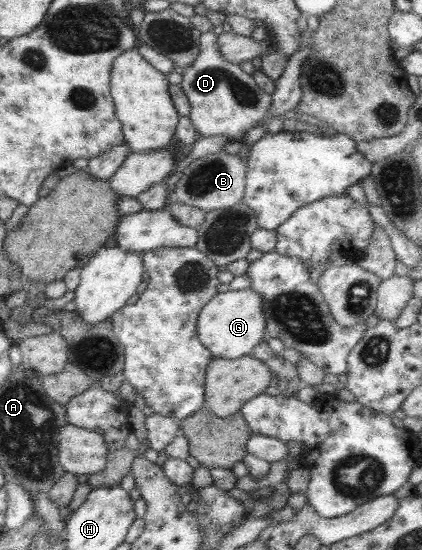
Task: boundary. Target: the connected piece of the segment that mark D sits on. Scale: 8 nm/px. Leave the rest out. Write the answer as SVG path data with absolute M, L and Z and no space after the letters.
M213 31L202 32L201 49L193 65L183 69L182 89L187 95L192 106L192 113L188 119L193 123L195 130L200 136L213 137L227 135L232 137L232 142L241 140L245 132L254 127L259 127L261 121L266 121L270 117L270 108L273 105L273 97L267 94L254 77L243 69L243 65L237 65L234 62L227 61L223 56L222 49L219 48L218 35Z

